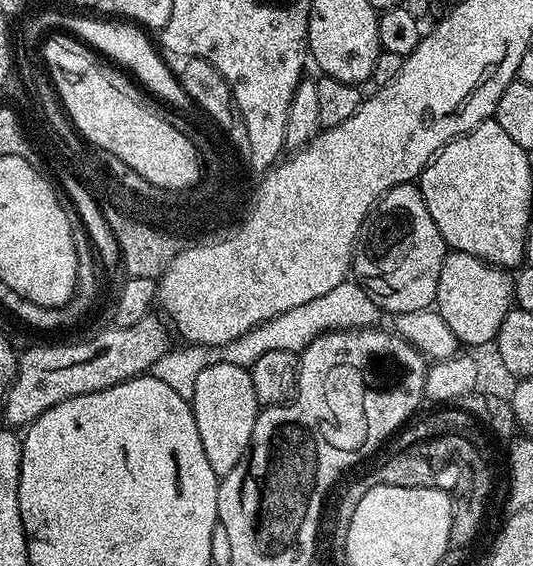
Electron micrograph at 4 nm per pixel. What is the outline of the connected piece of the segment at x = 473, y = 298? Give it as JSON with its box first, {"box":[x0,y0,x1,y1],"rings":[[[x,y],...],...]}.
{"box":[434,250,514,348],"rings":[[[451,250],[443,261],[441,280],[437,280],[434,305],[452,329],[456,340],[464,347],[472,348],[495,341],[499,335],[501,320],[505,320],[505,316],[513,308],[514,283],[514,277],[504,267],[491,266],[477,256]]]}

